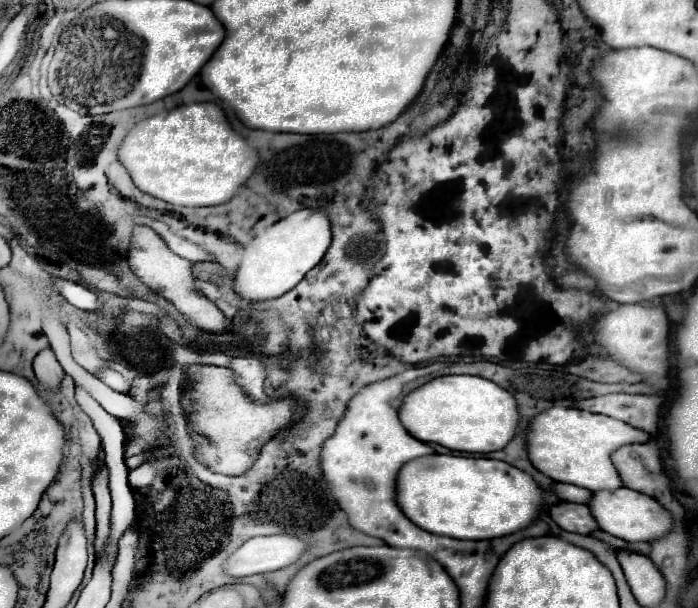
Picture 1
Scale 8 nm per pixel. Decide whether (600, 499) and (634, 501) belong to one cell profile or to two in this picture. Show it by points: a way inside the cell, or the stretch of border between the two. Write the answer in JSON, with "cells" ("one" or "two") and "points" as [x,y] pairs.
{"cells":"one","points":[[617,501]]}

